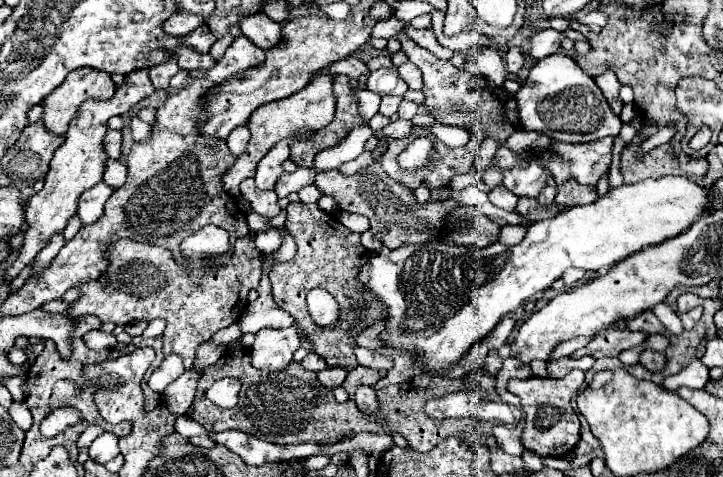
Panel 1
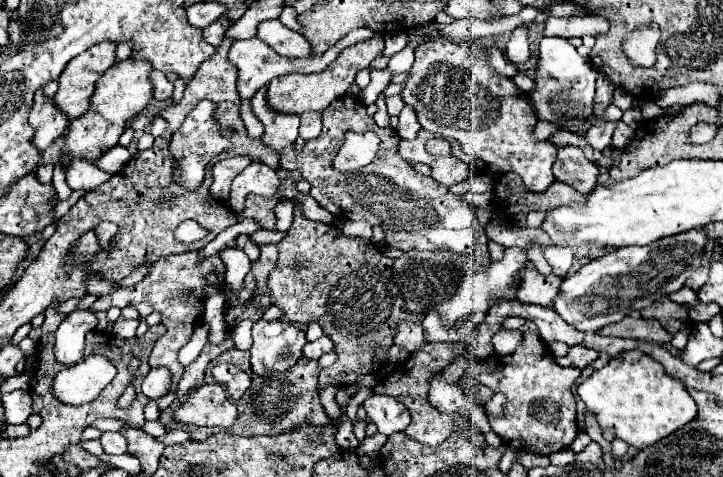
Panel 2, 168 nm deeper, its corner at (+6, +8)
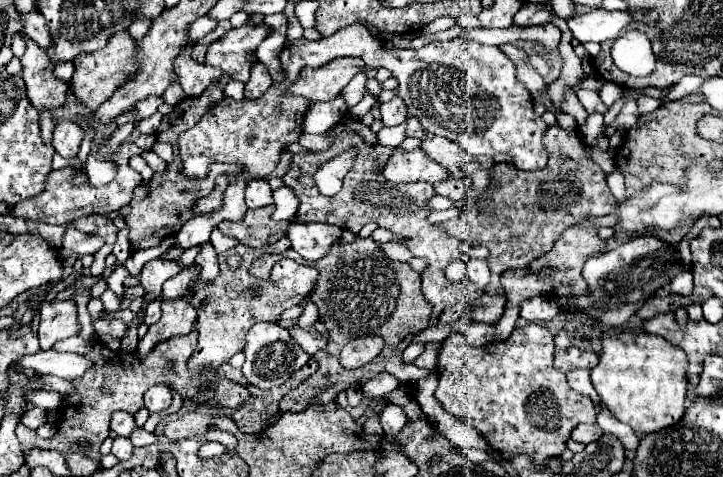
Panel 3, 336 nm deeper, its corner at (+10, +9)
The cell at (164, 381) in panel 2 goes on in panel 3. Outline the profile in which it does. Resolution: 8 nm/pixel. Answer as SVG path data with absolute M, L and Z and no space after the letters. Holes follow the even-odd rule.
M164 383L150 387L150 389L146 391L146 395L144 395L146 409L152 411L152 413L166 409L166 407L170 405L170 401L172 401L172 393L170 393L170 389L168 389Z

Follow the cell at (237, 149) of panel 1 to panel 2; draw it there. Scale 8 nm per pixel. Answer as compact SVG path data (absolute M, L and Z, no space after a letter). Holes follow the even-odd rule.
M358 28L350 31L338 44L334 44L326 54L322 56L314 56L314 58L308 58L308 60L286 60L282 56L278 56L272 48L268 48L266 42L258 40L258 38L250 38L250 40L236 40L230 48L230 62L234 62L234 66L238 66L238 92L242 100L246 98L252 98L262 86L270 84L272 78L276 76L282 76L282 74L290 74L290 72L304 72L304 74L310 74L310 72L320 72L324 70L342 50L350 47L363 40L369 40L372 36L375 36L377 32L370 28Z

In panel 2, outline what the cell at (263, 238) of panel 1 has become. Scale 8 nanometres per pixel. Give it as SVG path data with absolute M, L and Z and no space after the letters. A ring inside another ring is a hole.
M292 200L278 202L276 208L274 208L274 214L276 214L276 230L288 232L288 228L292 226L292 218L294 218L294 204L292 204Z

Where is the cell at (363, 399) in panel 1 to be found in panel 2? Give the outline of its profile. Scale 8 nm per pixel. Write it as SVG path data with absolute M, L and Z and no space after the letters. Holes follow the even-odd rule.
M370 396L364 402L368 418L378 426L378 432L390 436L394 432L404 432L406 426L410 424L410 414L408 410L394 398L390 396Z

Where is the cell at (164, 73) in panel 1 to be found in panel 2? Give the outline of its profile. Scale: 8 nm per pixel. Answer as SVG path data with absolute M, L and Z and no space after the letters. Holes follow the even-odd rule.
M152 70L152 84L154 84L154 98L156 100L170 100L170 96L172 96L172 90L174 90L174 86L166 80L166 76L164 76L164 72L158 72L158 70Z

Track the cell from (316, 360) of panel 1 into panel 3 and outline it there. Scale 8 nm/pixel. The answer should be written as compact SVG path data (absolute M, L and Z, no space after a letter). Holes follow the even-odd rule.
M294 325L294 327L290 327L290 335L294 337L294 341L296 341L308 355L314 355L316 351L320 351L320 349L326 347L326 341L320 337L320 333L318 333L316 329L304 331L304 329L300 329L298 325Z

